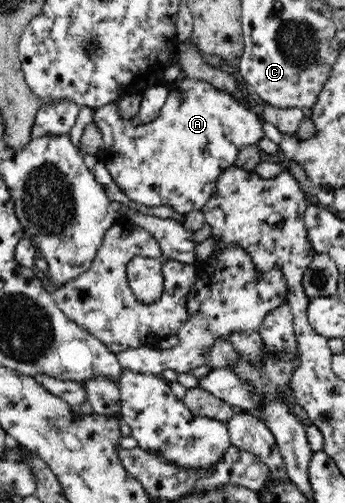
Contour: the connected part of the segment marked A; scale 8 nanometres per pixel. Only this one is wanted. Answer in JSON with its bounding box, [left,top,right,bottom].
[93,78,266,216]

